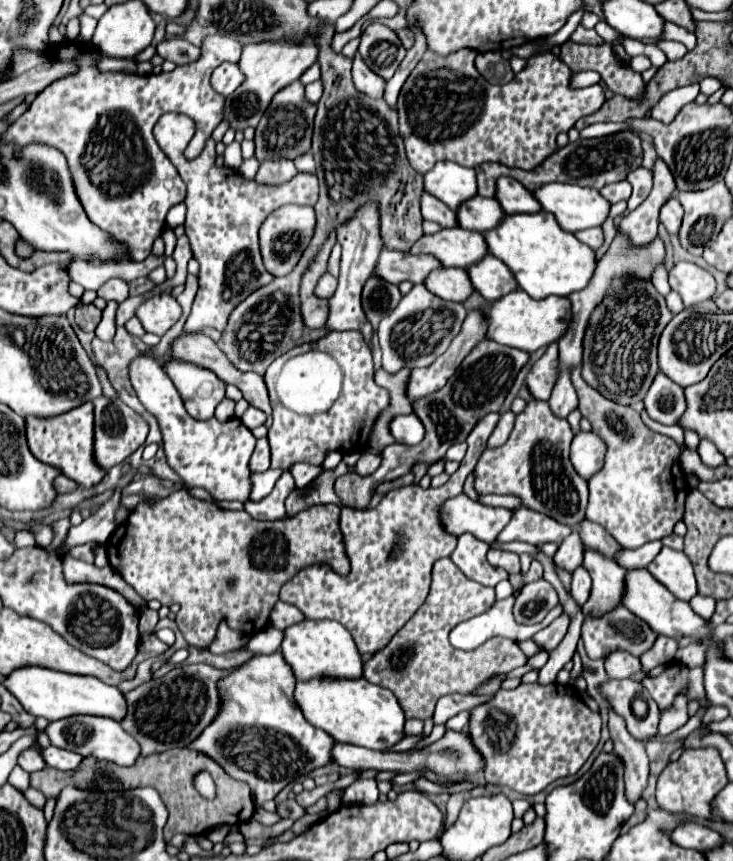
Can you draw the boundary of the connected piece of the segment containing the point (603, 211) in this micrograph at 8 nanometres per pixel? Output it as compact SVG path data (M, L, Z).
M544 184L538 192L534 192L534 196L542 208L546 212L554 212L558 224L572 234L602 226L612 208L598 190L578 184Z

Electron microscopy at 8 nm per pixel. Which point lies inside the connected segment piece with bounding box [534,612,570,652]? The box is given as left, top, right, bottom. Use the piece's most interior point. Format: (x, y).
(550, 637)

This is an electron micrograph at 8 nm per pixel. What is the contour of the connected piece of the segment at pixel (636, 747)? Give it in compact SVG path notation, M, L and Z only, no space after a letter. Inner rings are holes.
M610 710L608 728L610 728L610 738L614 740L614 752L622 756L622 762L626 766L626 772L624 772L626 798L630 804L636 804L642 798L644 788L648 786L650 760L646 756L646 748L640 740L630 736L624 720L612 710Z

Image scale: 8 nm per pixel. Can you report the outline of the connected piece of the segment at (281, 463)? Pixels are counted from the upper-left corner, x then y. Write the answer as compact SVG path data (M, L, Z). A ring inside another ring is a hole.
M328 332L316 342L310 344L300 344L276 358L270 368L264 374L268 392L270 392L270 404L272 404L272 414L274 422L268 430L268 440L270 440L270 450L272 450L272 468L280 468L282 472L288 472L290 466L298 462L306 462L312 466L322 466L324 458L328 452L364 452L368 448L368 440L372 436L374 424L382 410L390 406L390 392L374 382L374 362L370 348L366 346L364 338L360 332ZM310 348L318 348L322 352L330 352L330 356L338 356L338 364L342 364L344 372L344 386L340 398L334 402L334 406L328 412L314 414L314 416L300 416L296 412L290 412L288 408L282 408L282 402L276 396L274 383L278 382L278 376L282 372L282 364L290 358L296 356L298 352L306 352Z

